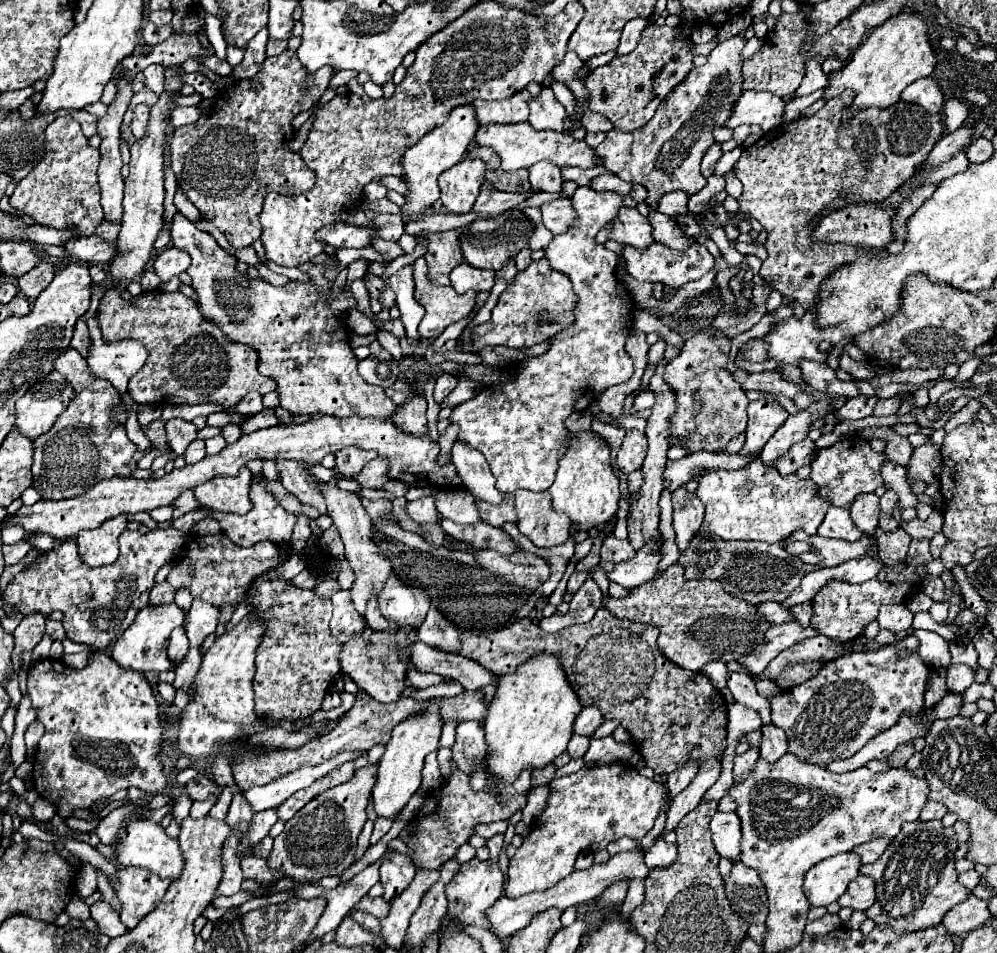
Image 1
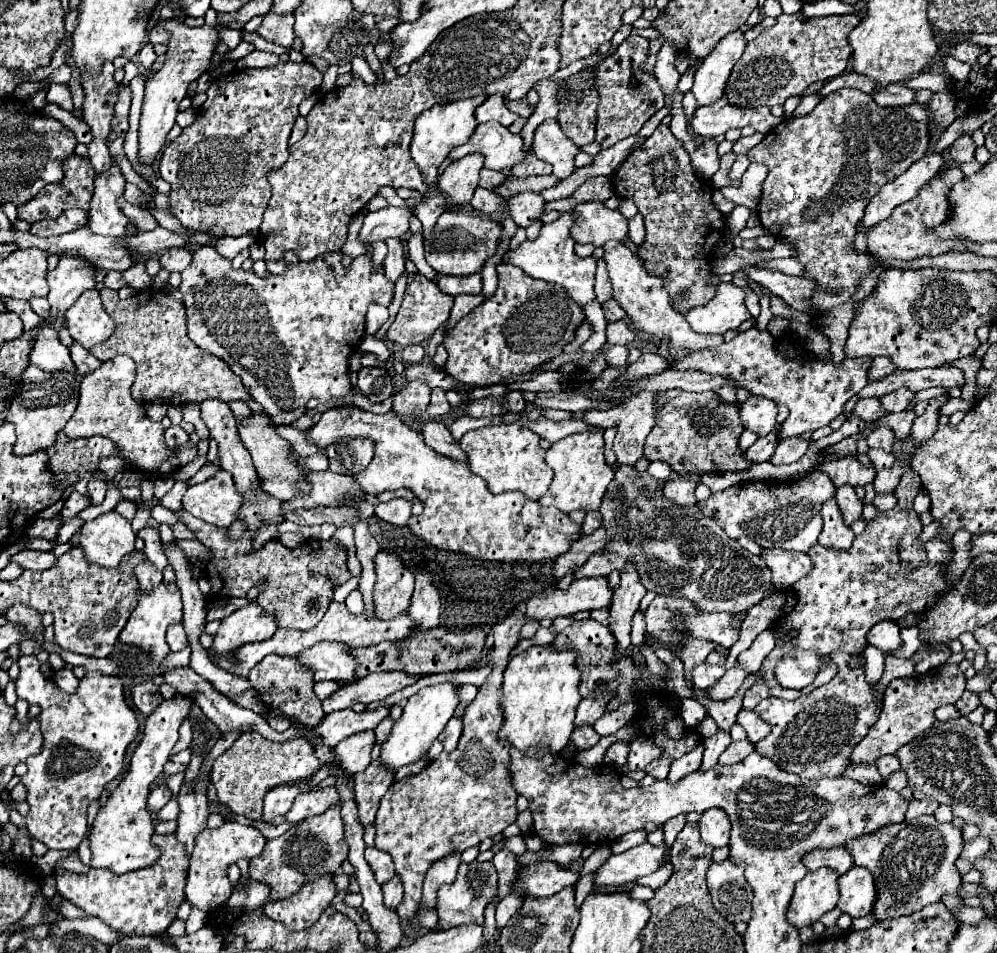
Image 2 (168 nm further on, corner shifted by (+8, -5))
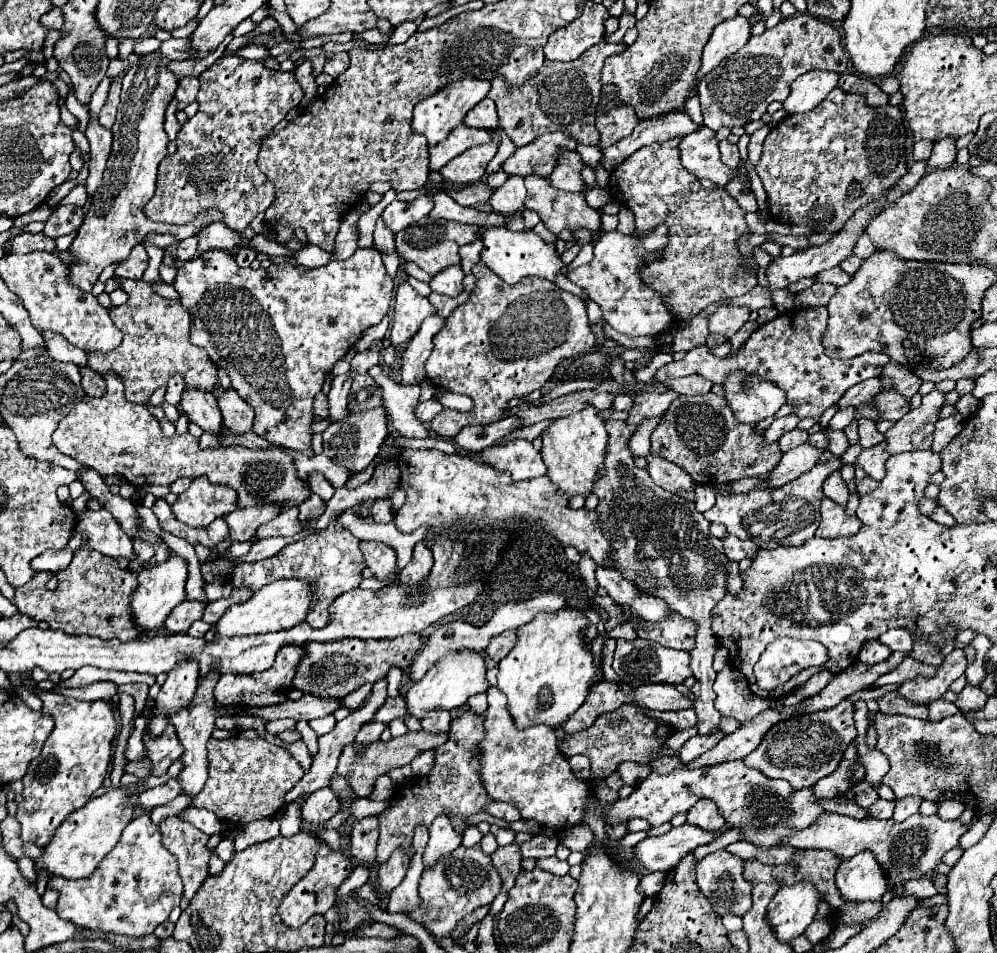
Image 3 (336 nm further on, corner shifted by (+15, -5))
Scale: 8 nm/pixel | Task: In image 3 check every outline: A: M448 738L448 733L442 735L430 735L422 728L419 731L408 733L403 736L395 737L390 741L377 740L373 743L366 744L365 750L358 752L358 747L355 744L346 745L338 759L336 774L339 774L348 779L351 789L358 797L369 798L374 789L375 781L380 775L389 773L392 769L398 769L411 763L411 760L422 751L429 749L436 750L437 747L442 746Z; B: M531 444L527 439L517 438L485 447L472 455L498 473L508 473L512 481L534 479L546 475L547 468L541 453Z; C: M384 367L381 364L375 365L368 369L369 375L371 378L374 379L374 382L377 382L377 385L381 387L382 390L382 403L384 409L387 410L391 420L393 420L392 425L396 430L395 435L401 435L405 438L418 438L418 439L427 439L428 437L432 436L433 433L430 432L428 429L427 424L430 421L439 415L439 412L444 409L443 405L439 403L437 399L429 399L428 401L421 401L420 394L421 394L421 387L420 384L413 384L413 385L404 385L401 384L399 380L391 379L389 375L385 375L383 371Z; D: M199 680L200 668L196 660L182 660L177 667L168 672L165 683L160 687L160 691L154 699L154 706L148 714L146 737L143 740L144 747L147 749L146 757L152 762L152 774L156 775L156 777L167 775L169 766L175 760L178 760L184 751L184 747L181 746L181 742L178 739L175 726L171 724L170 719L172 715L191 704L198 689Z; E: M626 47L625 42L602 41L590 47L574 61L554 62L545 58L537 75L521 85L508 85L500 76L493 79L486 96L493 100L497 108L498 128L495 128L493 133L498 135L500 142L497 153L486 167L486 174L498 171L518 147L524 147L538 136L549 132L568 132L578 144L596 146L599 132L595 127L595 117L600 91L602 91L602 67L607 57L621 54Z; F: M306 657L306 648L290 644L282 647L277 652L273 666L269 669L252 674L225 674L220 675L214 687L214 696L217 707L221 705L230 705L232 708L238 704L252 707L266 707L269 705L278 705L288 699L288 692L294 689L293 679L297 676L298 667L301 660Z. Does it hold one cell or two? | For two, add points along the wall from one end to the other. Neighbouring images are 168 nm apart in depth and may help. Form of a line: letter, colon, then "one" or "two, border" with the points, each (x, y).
A: one
B: one
C: two, border (419, 402), (414, 408), (414, 414), (426, 425)
D: two, border (170, 722), (159, 736), (154, 738), (146, 737)
E: two, border (498, 128), (509, 137), (517, 147)
F: one

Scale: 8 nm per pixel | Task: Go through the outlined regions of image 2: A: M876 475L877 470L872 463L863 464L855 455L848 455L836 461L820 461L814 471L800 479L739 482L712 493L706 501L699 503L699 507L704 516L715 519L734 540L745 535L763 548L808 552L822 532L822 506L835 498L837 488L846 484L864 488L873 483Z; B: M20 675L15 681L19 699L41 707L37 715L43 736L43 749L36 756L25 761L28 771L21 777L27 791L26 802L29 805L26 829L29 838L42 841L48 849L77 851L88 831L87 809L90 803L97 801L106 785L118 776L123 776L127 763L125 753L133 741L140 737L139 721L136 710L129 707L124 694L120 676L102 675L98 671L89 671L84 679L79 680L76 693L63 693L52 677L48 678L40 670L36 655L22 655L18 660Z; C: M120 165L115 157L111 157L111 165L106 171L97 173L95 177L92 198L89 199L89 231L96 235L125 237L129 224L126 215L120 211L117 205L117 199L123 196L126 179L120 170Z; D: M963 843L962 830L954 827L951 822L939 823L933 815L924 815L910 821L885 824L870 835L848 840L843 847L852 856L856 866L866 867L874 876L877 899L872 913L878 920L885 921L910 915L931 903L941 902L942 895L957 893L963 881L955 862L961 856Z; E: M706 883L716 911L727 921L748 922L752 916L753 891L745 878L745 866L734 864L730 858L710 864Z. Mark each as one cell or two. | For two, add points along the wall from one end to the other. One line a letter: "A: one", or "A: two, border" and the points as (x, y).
A: two, border (816, 469), (822, 470), (837, 487)
B: one
C: one
D: one
E: one

